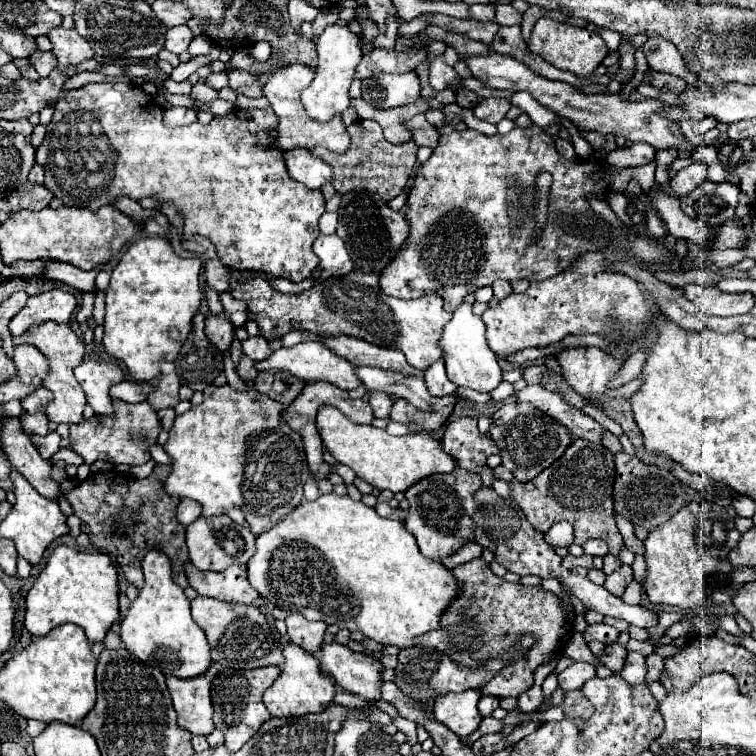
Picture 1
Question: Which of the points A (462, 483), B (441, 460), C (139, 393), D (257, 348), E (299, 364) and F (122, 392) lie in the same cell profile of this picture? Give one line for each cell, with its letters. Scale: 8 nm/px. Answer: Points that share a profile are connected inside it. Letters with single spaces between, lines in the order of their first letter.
A
B
C F
D
E

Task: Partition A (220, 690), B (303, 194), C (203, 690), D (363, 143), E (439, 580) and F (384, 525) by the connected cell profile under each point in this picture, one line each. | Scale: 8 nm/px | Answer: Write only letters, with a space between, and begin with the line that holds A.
A
B
C
D
E F

